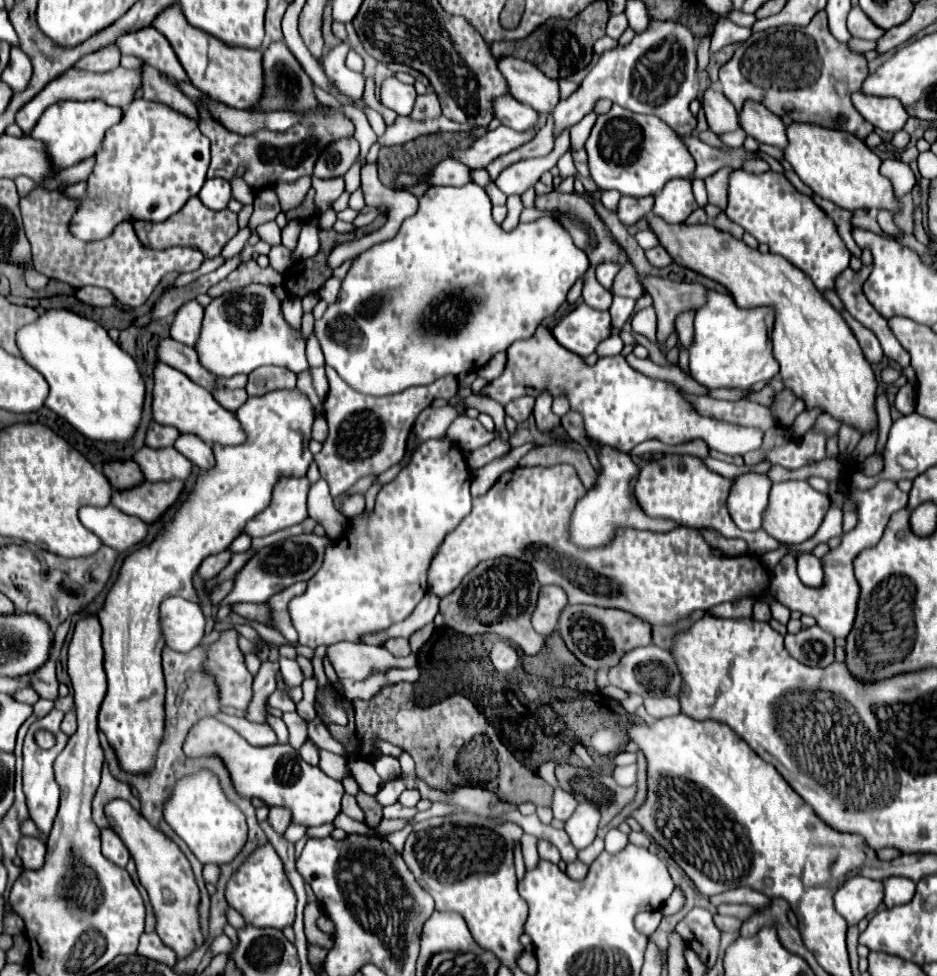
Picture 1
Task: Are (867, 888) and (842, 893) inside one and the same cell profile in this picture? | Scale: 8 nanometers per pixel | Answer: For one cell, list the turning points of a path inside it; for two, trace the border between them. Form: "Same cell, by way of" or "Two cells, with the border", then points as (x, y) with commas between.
Same cell, by way of (862, 903)

